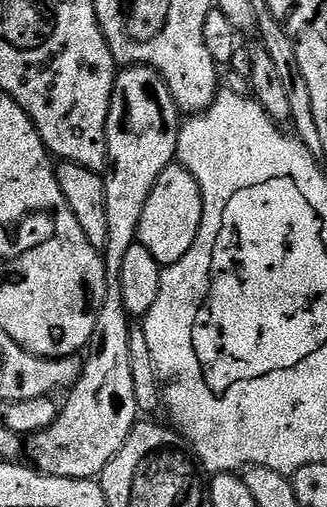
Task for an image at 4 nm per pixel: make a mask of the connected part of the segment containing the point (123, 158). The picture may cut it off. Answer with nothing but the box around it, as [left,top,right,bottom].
[26,66,180,479]

